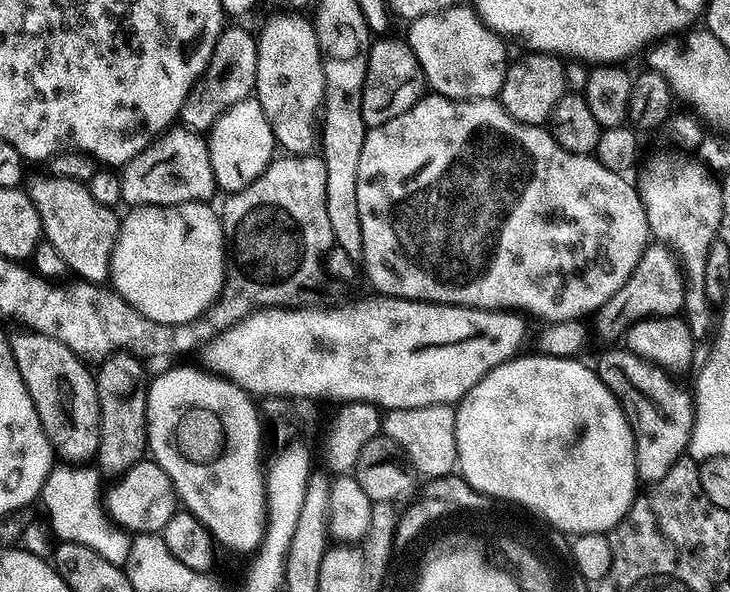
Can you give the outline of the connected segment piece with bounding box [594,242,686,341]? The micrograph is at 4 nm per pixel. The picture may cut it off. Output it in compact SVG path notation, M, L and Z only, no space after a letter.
M663 242L649 243L638 266L634 266L632 277L595 313L594 319L601 332L608 339L619 341L628 327L638 320L646 320L649 316L674 316L683 313L686 308L684 276L686 277L685 269L672 248Z

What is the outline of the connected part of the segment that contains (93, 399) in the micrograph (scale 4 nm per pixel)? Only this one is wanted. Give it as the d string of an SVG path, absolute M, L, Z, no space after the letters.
M20 330L8 336L8 345L12 347L14 362L22 374L22 382L26 382L26 390L30 390L30 398L38 410L38 418L48 435L48 441L57 453L64 458L80 458L86 452L91 453L100 440L100 407L96 382L91 371L87 372L85 361L76 356L62 342L50 338L46 334L33 330Z

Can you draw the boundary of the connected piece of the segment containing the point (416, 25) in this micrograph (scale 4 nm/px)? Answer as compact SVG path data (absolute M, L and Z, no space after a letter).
M457 6L448 8L445 12L435 12L420 16L411 21L406 37L406 43L418 58L418 62L424 71L427 87L437 96L449 96L452 100L490 100L499 97L502 90L504 76L508 72L510 55L504 49L505 41L501 33L488 27L480 18L475 7Z

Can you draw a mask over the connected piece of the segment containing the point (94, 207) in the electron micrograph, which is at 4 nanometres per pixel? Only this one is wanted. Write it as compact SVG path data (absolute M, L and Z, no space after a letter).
M41 174L41 176L34 177L32 181L30 180L27 181L26 191L28 196L35 201L36 209L40 214L40 221L44 226L43 239L52 244L54 250L58 250L58 254L64 259L65 269L69 273L77 272L80 275L77 277L89 284L103 285L112 271L112 251L120 234L121 217L115 216L117 213L113 209L94 202L87 183L47 174Z

